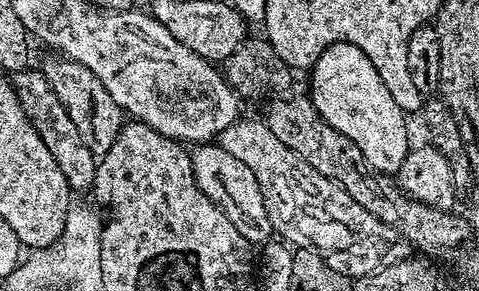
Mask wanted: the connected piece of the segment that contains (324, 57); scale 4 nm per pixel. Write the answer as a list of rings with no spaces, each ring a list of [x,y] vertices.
[[[332,43],[319,56],[309,76],[311,78],[308,97],[323,120],[358,145],[372,171],[382,176],[394,176],[412,146],[406,124],[408,118],[391,97],[390,90],[386,89],[386,84],[382,82],[370,58],[353,43]]]

